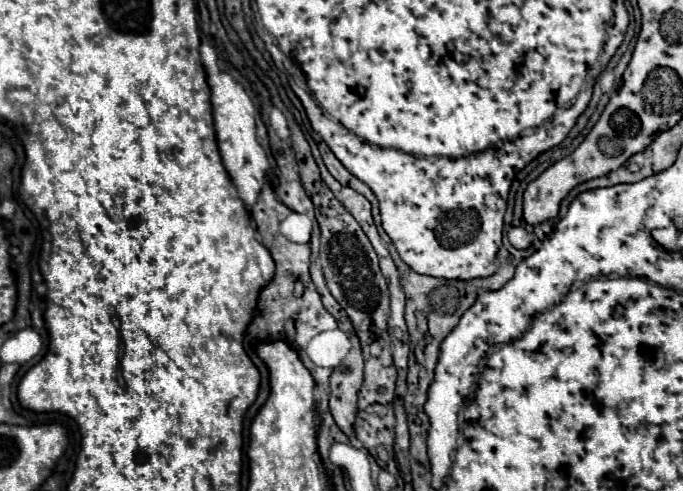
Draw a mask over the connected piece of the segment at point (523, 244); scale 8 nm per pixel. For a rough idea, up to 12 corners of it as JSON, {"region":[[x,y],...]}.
{"region":[[512,226],[508,240],[517,249],[528,248],[534,234]]}

